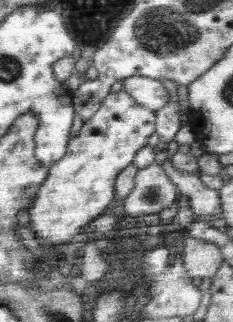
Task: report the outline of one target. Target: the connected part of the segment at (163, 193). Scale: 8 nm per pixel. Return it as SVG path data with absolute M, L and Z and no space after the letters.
M153 162L136 173L136 185L127 198L120 200L119 212L127 218L158 215L161 209L170 207L175 199L177 187L163 166Z

